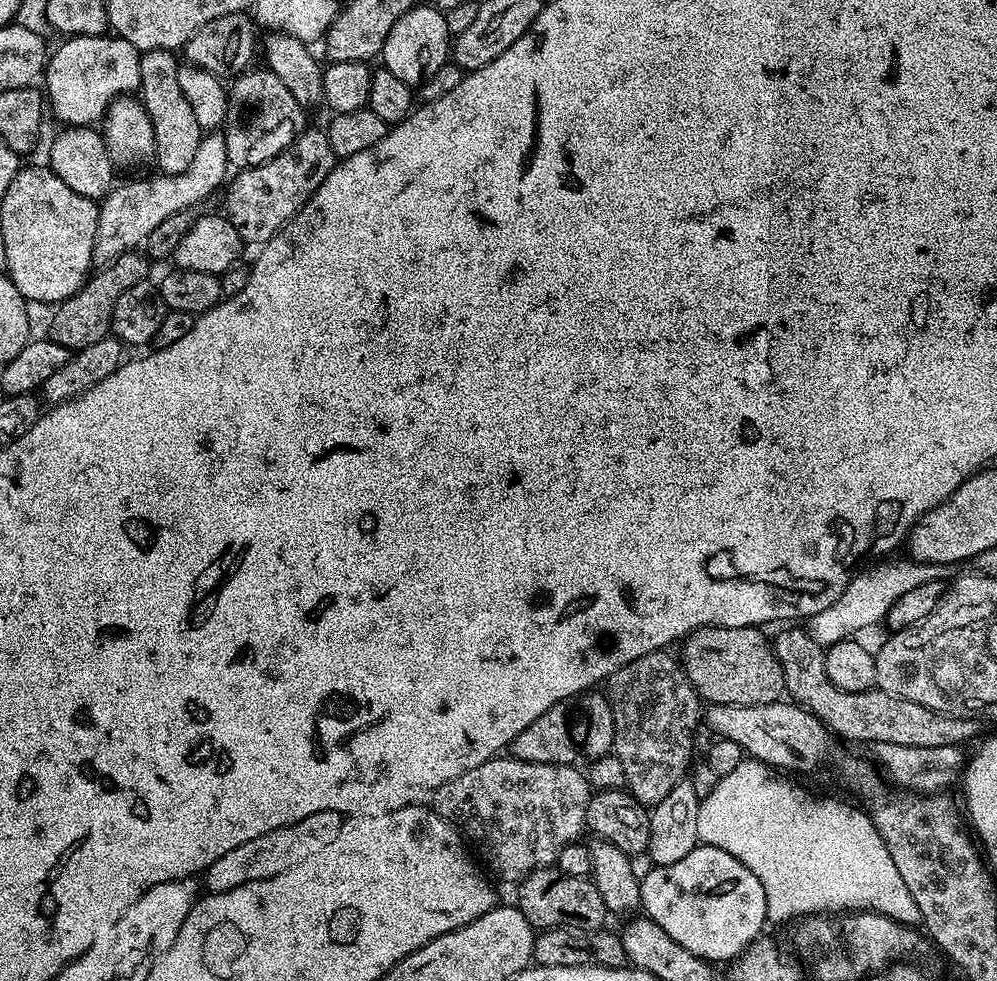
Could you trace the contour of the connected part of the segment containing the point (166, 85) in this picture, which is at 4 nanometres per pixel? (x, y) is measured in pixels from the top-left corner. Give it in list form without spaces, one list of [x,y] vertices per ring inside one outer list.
[[[159,48],[140,53],[141,82],[138,89],[139,99],[142,101],[154,130],[154,164],[166,176],[182,174],[190,162],[194,162],[194,154],[198,150],[202,139],[202,129],[198,120],[194,118],[194,110],[190,102],[186,102],[186,94],[182,94],[182,86],[178,86],[178,70],[181,61],[176,61],[175,51]]]

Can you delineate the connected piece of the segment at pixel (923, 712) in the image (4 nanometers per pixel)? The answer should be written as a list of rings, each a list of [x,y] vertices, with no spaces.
[[[803,627],[788,628],[785,632],[778,633],[776,640],[774,636],[771,641],[771,646],[782,666],[787,695],[801,708],[816,715],[833,737],[861,740],[869,746],[964,746],[967,745],[967,740],[975,741],[981,735],[979,719],[930,710],[918,702],[910,702],[906,698],[891,696],[879,690],[847,692],[834,686],[826,674],[825,649],[814,642],[814,638]]]

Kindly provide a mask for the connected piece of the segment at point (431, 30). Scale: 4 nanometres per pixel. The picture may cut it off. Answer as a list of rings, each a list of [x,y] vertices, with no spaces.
[[[417,3],[406,14],[402,14],[394,26],[390,26],[382,53],[382,66],[390,70],[390,74],[402,78],[402,82],[413,86],[423,84],[427,76],[438,70],[438,66],[450,60],[450,37],[444,12],[428,4]]]

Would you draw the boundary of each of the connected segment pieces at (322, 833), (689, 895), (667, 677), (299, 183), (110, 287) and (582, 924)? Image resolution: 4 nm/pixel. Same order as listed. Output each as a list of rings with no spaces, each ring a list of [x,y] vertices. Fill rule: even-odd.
[[[322,810],[318,814],[310,814],[302,818],[302,822],[294,822],[290,826],[282,826],[278,830],[270,830],[258,838],[250,838],[250,842],[242,842],[242,846],[234,846],[222,858],[218,858],[203,873],[202,879],[209,893],[234,890],[234,886],[274,878],[290,866],[298,866],[310,854],[324,849],[326,842],[334,842],[334,834],[338,834],[342,817],[338,812]]]
[[[700,844],[694,850],[690,850],[690,854],[686,854],[686,858],[674,862],[674,866],[652,866],[649,869],[649,872],[640,880],[640,908],[643,915],[658,922],[658,926],[662,926],[662,930],[666,930],[666,934],[670,934],[670,938],[674,938],[674,942],[678,942],[683,948],[690,950],[690,954],[709,962],[717,962],[716,960],[735,961],[763,933],[760,931],[763,930],[764,924],[766,925],[768,920],[766,890],[762,890],[762,882],[758,882],[758,878],[754,874],[750,874],[750,870],[746,870],[746,866],[742,866],[742,862],[738,862],[738,858],[734,858],[734,854],[726,854],[726,850],[718,850],[718,846]]]
[[[664,650],[646,654],[626,666],[622,666],[622,670],[615,672],[615,674],[608,677],[606,681],[608,705],[612,708],[612,717],[614,718],[614,742],[612,743],[614,755],[618,758],[618,762],[622,762],[624,782],[627,791],[632,793],[632,797],[634,797],[639,804],[645,806],[655,806],[658,802],[662,802],[662,798],[666,798],[666,794],[670,794],[670,790],[674,790],[674,786],[678,786],[678,782],[689,775],[690,765],[694,760],[694,757],[692,757],[692,743],[696,740],[696,723],[699,725],[702,720],[702,701],[700,697],[696,695],[690,678],[686,678],[683,663],[681,663],[677,657],[675,660],[674,657],[667,656],[668,654],[669,653]]]
[[[305,127],[292,141],[292,145],[253,168],[241,168],[231,177],[224,196],[224,208],[228,221],[238,230],[245,245],[263,246],[287,221],[296,217],[296,212],[322,186],[324,179],[335,168],[338,157],[330,150],[327,131],[323,127]]]
[[[139,251],[123,252],[117,260],[111,260],[99,270],[93,271],[84,281],[84,285],[68,300],[60,301],[52,316],[50,339],[66,346],[70,350],[85,348],[94,342],[102,342],[112,331],[111,316],[114,306],[130,286],[142,282],[149,275],[149,261]]]
[[[552,866],[535,868],[530,875],[519,881],[518,888],[519,910],[526,922],[530,922],[536,930],[564,928],[587,934],[603,929],[604,919],[609,919],[610,916],[607,906],[602,902],[602,894],[598,894],[591,879],[582,876],[562,876]]]

